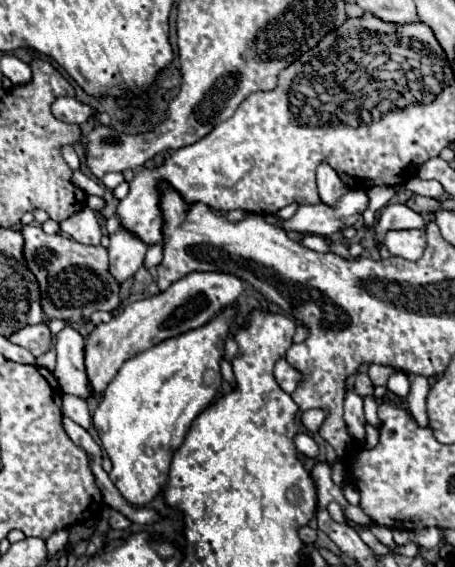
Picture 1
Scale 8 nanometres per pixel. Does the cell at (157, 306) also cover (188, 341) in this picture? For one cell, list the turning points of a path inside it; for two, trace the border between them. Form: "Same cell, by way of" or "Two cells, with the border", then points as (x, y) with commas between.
Two cells, with the border (163, 342), (167, 338), (174, 338), (176, 335), (187, 332), (187, 330), (194, 330), (201, 326)

